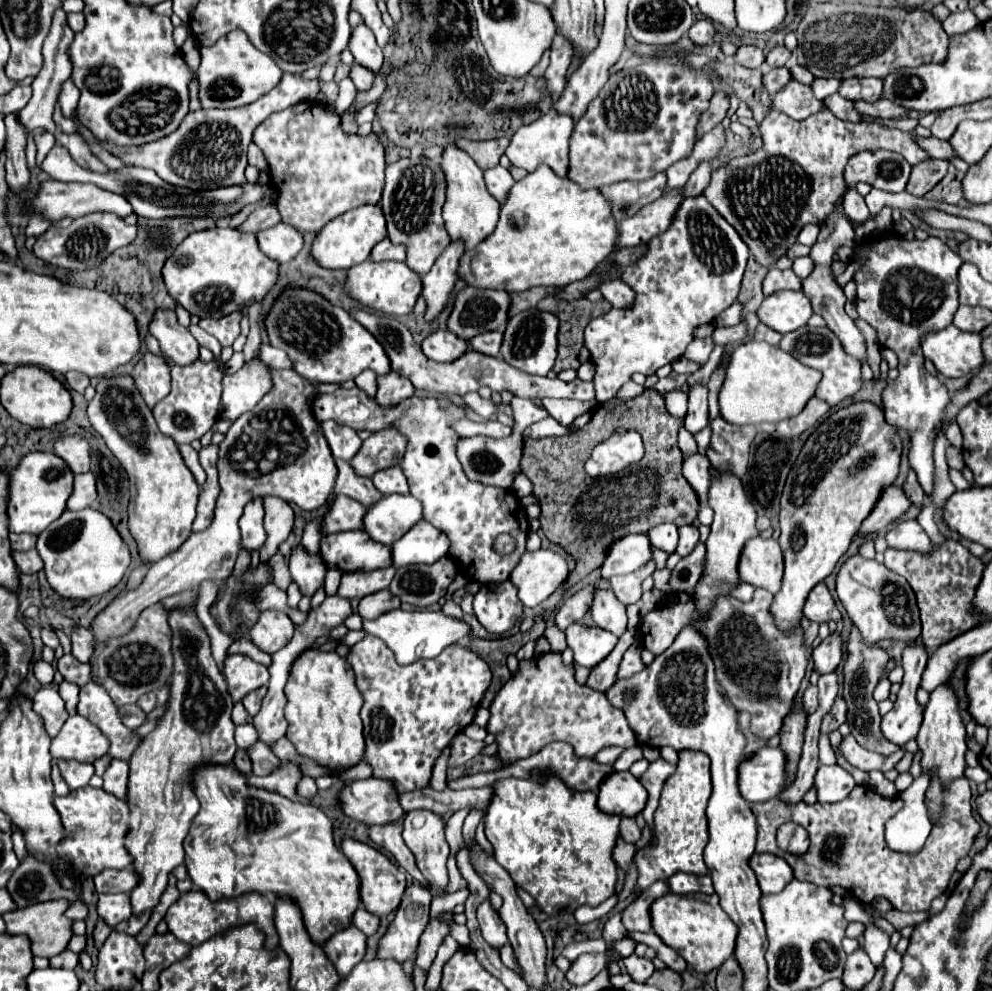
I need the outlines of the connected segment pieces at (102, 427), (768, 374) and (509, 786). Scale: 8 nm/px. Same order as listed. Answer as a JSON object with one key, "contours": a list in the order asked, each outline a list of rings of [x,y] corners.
{"contours":[[[[129,375],[103,377],[99,381],[99,385],[95,387],[95,391],[97,393],[89,403],[87,415],[89,415],[89,421],[91,421],[93,429],[103,437],[109,451],[119,459],[119,463],[127,471],[129,491],[131,491],[129,509],[127,509],[127,513],[129,513],[129,531],[131,531],[133,539],[137,541],[141,563],[153,565],[159,559],[163,559],[163,557],[171,555],[173,551],[177,551],[185,543],[185,539],[191,535],[191,523],[195,519],[195,505],[197,505],[199,485],[193,479],[191,471],[185,467],[173,439],[169,439],[167,435],[161,435],[161,431],[157,431],[157,423],[155,423],[149,407],[145,407],[145,401],[141,399],[141,395],[137,395],[137,389],[133,387],[133,379]]],[[[751,341],[739,345],[725,369],[725,381],[719,391],[719,411],[727,423],[733,425],[759,425],[777,423],[799,415],[805,403],[815,395],[815,387],[821,381],[817,369],[809,369],[793,359],[789,353],[775,345]]],[[[533,773],[531,779],[503,779],[503,781],[497,781],[495,783],[495,797],[493,797],[493,803],[489,805],[487,813],[485,813],[485,835],[487,839],[491,841],[493,849],[495,849],[495,859],[501,867],[507,869],[507,873],[511,875],[511,879],[515,881],[517,887],[525,889],[537,903],[537,907],[547,913],[549,917],[557,917],[557,915],[573,915],[577,907],[581,905],[591,905],[591,907],[597,907],[601,905],[605,899],[609,899],[611,895],[615,895],[615,883],[617,883],[617,863],[613,859],[613,849],[617,845],[617,837],[619,837],[619,817],[617,815],[607,815],[603,811],[597,809],[597,795],[593,791],[571,791],[567,789],[557,777],[551,777],[545,785],[541,785],[537,781],[537,773]]]]}

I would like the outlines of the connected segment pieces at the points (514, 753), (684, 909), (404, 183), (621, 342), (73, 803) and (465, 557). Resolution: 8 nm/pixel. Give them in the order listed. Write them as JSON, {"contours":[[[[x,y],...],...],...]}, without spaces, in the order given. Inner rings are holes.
{"contours":[[[[543,653],[535,659],[527,659],[519,663],[519,669],[509,677],[509,681],[501,687],[501,691],[495,695],[493,703],[489,705],[489,723],[487,723],[487,731],[495,735],[495,743],[497,743],[497,757],[503,765],[511,765],[519,759],[525,759],[537,751],[541,751],[541,747],[545,747],[551,741],[565,741],[575,749],[575,755],[579,757],[587,757],[593,759],[601,749],[605,747],[635,747],[637,745],[637,737],[633,733],[633,729],[629,727],[629,721],[625,717],[625,713],[617,707],[613,707],[609,703],[609,699],[605,697],[605,693],[595,691],[587,685],[579,685],[575,681],[575,665],[569,663],[565,665],[561,661],[559,653]]],[[[669,893],[653,903],[651,915],[655,933],[663,939],[665,945],[673,947],[697,973],[709,973],[713,969],[719,969],[721,963],[725,963],[735,951],[737,925],[721,909],[719,897],[715,893],[713,895]]],[[[423,155],[405,157],[385,169],[381,209],[387,219],[387,235],[393,243],[407,245],[407,265],[419,275],[425,275],[433,267],[437,257],[445,251],[445,247],[451,243],[441,217],[445,189],[445,173],[441,169],[441,163],[435,159],[427,159]]],[[[687,197],[681,203],[669,231],[665,231],[665,235],[657,235],[657,239],[651,239],[645,259],[639,259],[623,269],[623,281],[637,293],[635,305],[629,309],[611,309],[609,313],[593,319],[585,329],[585,347],[589,349],[595,365],[593,383],[597,401],[603,403],[613,399],[621,385],[633,377],[633,373],[653,375],[659,367],[681,357],[693,341],[693,329],[703,323],[711,323],[737,299],[747,259],[749,247],[737,231],[725,223],[717,211],[713,211],[713,205],[705,197]]],[[[87,785],[71,791],[67,797],[55,797],[53,803],[65,829],[65,839],[55,847],[55,851],[65,855],[81,875],[93,877],[105,869],[127,869],[133,865],[133,857],[125,847],[129,823],[129,805],[125,799]]],[[[359,387],[339,389],[335,393],[317,395],[313,401],[313,413],[317,419],[333,419],[341,425],[353,429],[381,431],[395,427],[407,439],[407,451],[401,459],[401,469],[409,481],[409,493],[423,503],[423,519],[443,531],[449,541],[449,557],[457,565],[457,571],[469,581],[477,583],[503,583],[509,577],[509,571],[517,565],[517,559],[525,551],[529,521],[525,509],[513,499],[513,519],[509,505],[509,491],[503,487],[475,483],[465,477],[463,467],[457,459],[457,443],[463,439],[451,425],[457,419],[465,419],[465,409],[441,397],[409,397],[393,407],[381,407],[375,397],[369,397]],[[501,533],[509,533],[515,539],[515,549],[511,555],[499,555],[495,551],[495,539]]]]}

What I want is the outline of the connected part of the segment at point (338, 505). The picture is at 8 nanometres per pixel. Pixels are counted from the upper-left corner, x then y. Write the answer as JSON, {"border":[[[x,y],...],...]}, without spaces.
{"border":[[[335,497],[329,511],[321,519],[321,535],[337,533],[337,531],[353,531],[361,529],[361,519],[367,507],[349,499],[349,497]]]}

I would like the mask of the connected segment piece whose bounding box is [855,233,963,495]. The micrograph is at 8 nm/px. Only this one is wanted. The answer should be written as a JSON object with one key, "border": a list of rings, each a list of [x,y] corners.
{"border":[[[881,235],[867,241],[869,259],[857,271],[857,313],[877,331],[877,341],[899,357],[899,377],[883,389],[883,409],[887,423],[911,433],[909,463],[917,473],[923,491],[933,491],[933,429],[949,403],[947,387],[923,367],[921,339],[929,331],[951,325],[959,307],[957,269],[963,259],[937,237],[925,241],[903,241],[901,235]]]}

